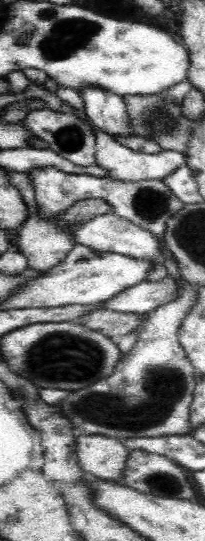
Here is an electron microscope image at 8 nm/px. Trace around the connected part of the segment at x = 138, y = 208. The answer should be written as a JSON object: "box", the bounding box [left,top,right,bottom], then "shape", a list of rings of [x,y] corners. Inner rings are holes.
{"box":[29,168,184,240],"shape":[[[42,168],[29,174],[35,188],[37,214],[40,218],[60,216],[74,203],[84,199],[100,199],[110,205],[111,213],[150,231],[156,238],[164,240],[168,220],[182,213],[184,203],[164,184],[163,180],[140,180],[138,182],[116,182],[110,177],[92,177],[88,174],[65,174],[60,170]]]}

